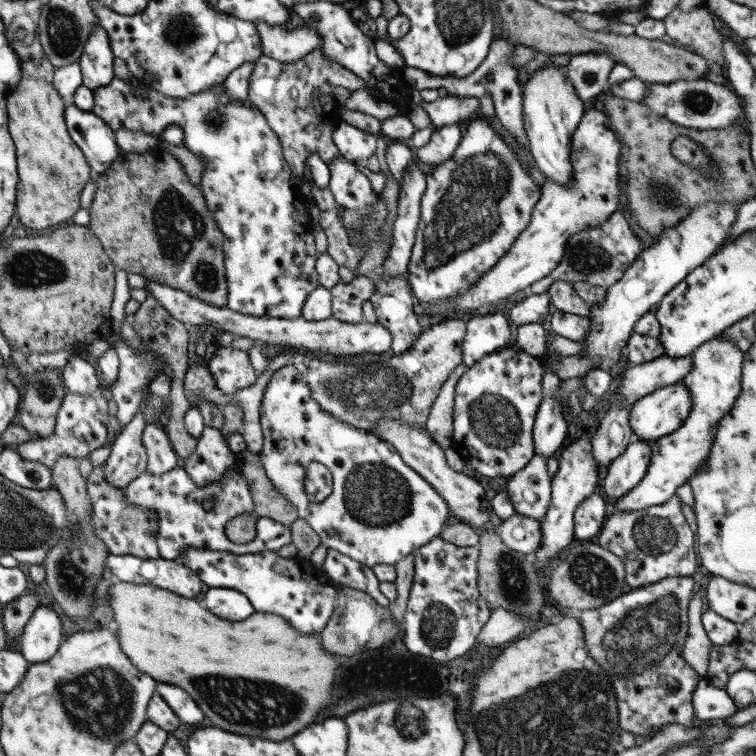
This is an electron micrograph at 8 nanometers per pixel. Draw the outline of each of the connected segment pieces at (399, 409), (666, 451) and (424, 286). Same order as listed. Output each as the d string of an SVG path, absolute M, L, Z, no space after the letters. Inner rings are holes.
M448 319L434 323L421 332L410 349L403 352L402 355L393 355L386 360L384 360L384 356L380 358L374 353L356 355L356 358L354 355L345 357L330 355L323 358L321 355L309 352L307 355L296 354L291 362L307 382L311 397L320 405L320 409L342 422L366 430L367 433L372 433L375 422L382 421L382 419L394 418L394 420L406 424L425 427L442 385L448 380L450 373L462 362L460 346L463 344L465 330L466 323L460 319Z
M725 332L700 345L691 357L692 370L680 380L692 393L693 405L690 415L676 432L651 443L652 454L647 473L634 489L620 498L619 504L616 504L617 512L670 505L676 489L686 483L705 463L720 418L732 410L740 394L745 353L736 348L736 345L725 336Z
M481 115L463 127L460 144L450 160L425 169L427 187L420 199L420 220L406 274L419 306L466 292L511 249L512 243L526 230L541 196L541 186L534 184L530 171Z

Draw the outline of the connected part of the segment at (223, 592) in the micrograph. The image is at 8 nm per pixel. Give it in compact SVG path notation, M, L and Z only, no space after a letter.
M208 588L202 604L224 620L244 620L255 610L248 597L242 592L232 589Z

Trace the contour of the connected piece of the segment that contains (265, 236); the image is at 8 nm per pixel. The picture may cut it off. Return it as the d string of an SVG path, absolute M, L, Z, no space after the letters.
M115 77L110 80L108 84L95 88L93 93L94 106L91 111L96 114L96 116L99 116L110 127L112 132L119 129L126 129L132 130L132 132L144 132L144 134L162 137L166 126L172 126L173 124L174 126L178 126L183 132L184 138L182 146L186 146L190 152L196 154L196 156L202 160L204 173L202 173L202 181L200 181L199 187L204 194L204 198L206 198L208 210L214 214L223 234L223 261L225 266L225 282L228 287L227 307L240 314L257 317L300 318L303 313L303 304L307 301L308 295L320 286L319 275L316 272L316 262L319 254L316 252L315 239L312 237L316 223L310 218L308 206L310 201L300 192L299 187L290 185L290 178L292 178L291 169L284 159L283 149L280 145L280 141L278 141L278 136L272 133L272 129L270 129L266 117L248 99L235 100L235 98L230 98L229 94L225 92L223 84L215 84L212 88L203 90L203 92L199 92L188 98L171 98L157 90L151 89L150 86L146 86L144 82L135 77L131 80L122 80Z

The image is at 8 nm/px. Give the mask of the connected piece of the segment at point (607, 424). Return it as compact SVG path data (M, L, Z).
M610 408L600 420L593 437L593 455L600 467L609 466L635 439L629 417L629 408Z

